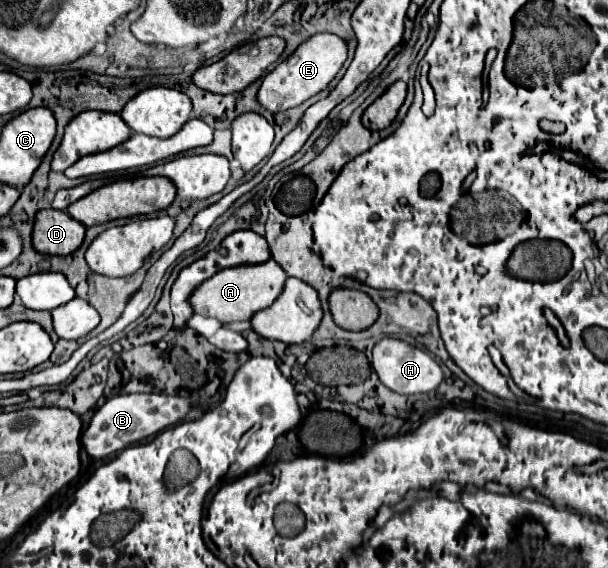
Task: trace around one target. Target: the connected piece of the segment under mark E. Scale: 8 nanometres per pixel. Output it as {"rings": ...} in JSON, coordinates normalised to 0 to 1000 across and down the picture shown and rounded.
{"rings":[[[546,58],[513,62],[507,76],[497,76],[470,107],[464,107],[451,125],[444,125],[424,157],[424,181],[444,199],[461,199],[497,185],[513,167],[536,157],[536,150],[553,136],[559,118],[572,100],[572,76]]]}

